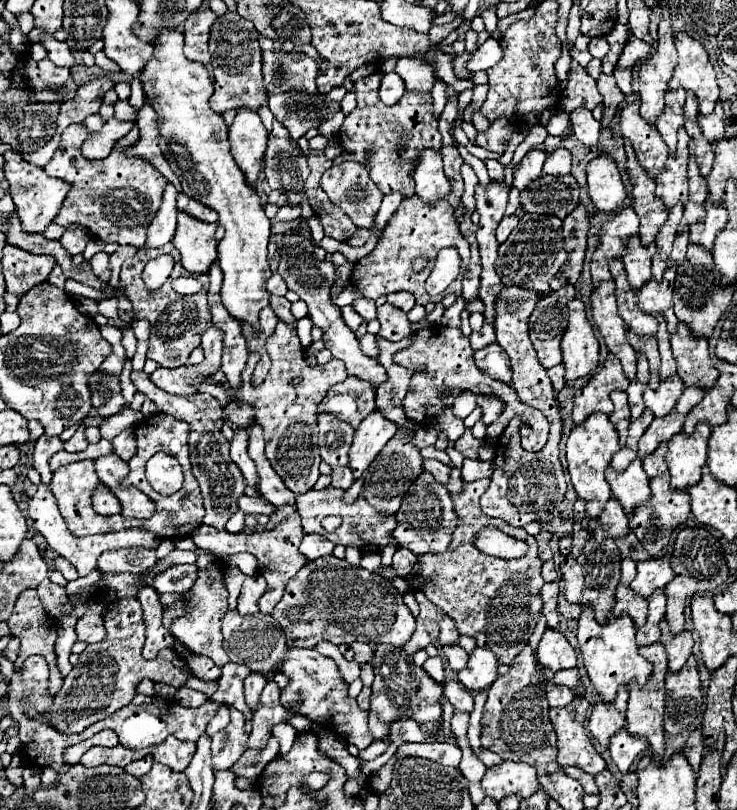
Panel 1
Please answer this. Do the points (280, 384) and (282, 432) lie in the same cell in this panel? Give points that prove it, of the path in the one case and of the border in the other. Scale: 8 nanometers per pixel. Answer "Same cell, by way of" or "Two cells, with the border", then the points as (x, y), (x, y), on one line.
Same cell, by way of (281, 418)

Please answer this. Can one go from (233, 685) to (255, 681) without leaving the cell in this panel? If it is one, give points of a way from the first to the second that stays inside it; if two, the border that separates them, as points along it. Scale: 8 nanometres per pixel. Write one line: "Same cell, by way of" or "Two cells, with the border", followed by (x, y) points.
Two cells, with the border (253, 671), (245, 679), (244, 682), (246, 704), (251, 708), (251, 711), (253, 712)

